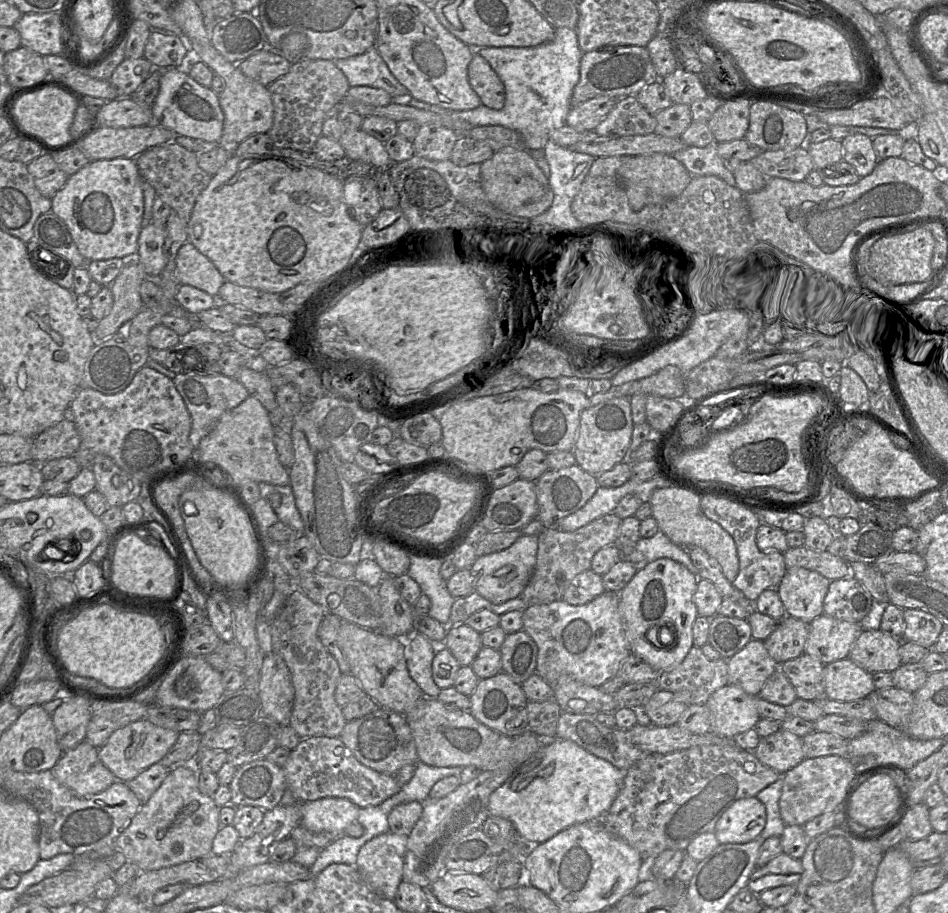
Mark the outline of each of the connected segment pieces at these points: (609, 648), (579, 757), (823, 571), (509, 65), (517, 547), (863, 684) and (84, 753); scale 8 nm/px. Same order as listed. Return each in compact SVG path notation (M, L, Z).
M604 591L589 603L580 606L572 606L563 600L530 605L523 611L523 630L538 648L536 673L548 683L556 683L561 675L567 674L588 686L601 687L618 674L622 662L631 655L619 610L619 593L611 591Z
M555 737L548 740L528 760L517 767L510 777L489 797L490 816L506 818L522 837L543 843L572 825L602 819L618 795L625 772L597 757L577 743Z
M803 545L797 548L788 548L783 554L786 570L801 567L818 572L830 581L851 575L849 563L827 550L816 551Z
M558 28L553 40L535 47L469 47L473 49L473 53L478 53L490 64L503 82L505 104L502 109L495 110L481 104L472 110L451 110L417 100L410 94L393 97L393 102L456 117L472 126L501 125L519 132L524 138L526 150L544 149L552 133L566 125L567 115L571 109L572 93L580 78L580 62L583 52L578 44L576 29Z
M521 535L508 548L477 557L470 568L474 576L474 591L494 604L519 597L534 571L537 549L538 536Z
M850 658L826 664L823 680L824 696L832 700L860 700L875 690L872 674Z
M84 740L75 748L63 752L58 762L51 769L56 780L81 797L92 796L106 790L117 779L100 760L98 749Z

